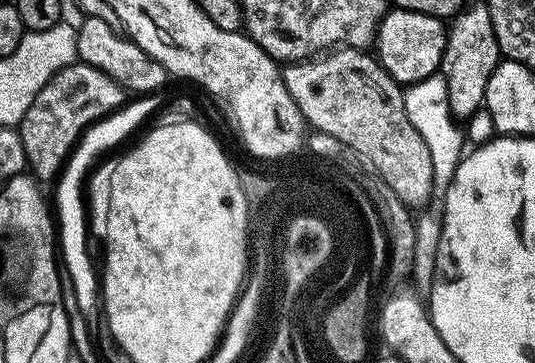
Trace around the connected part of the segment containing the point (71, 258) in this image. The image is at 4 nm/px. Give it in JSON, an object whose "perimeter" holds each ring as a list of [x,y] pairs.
{"perimeter":[[[158,92],[137,97],[132,100],[134,102],[125,103],[107,117],[87,127],[55,183],[57,186],[56,202],[54,198],[54,216],[57,227],[58,254],[63,271],[70,276],[71,284],[74,286],[78,308],[81,309],[90,326],[95,325],[100,318],[100,278],[97,269],[96,272],[94,270],[94,260],[86,253],[90,230],[88,230],[88,220],[84,210],[82,186],[86,174],[96,158],[124,141],[150,114],[154,113],[162,104],[161,97],[163,95]]]}

